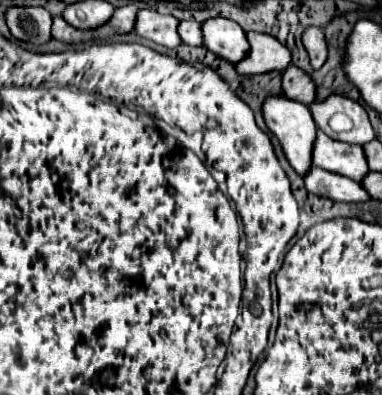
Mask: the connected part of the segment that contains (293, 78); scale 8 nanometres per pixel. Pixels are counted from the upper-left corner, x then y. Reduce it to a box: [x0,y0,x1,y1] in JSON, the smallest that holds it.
[282,65,316,105]

